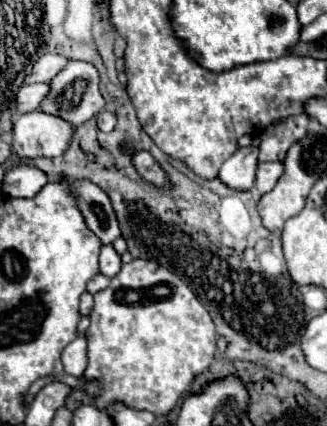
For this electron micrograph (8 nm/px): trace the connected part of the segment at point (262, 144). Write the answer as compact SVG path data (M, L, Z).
M305 114L291 116L287 122L279 122L269 126L259 134L259 162L283 160L291 144L305 138L309 126L309 118Z

